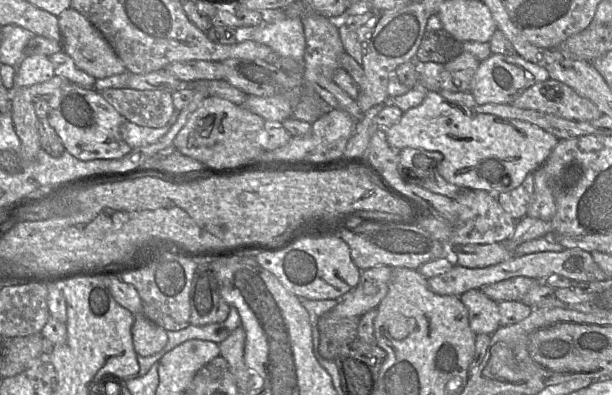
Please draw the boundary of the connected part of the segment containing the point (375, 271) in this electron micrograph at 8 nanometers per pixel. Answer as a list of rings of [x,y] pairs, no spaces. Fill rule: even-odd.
[[[376,266],[361,271],[356,287],[345,295],[332,299],[338,304],[330,311],[334,317],[361,317],[379,306],[388,293],[393,269],[389,266]]]

